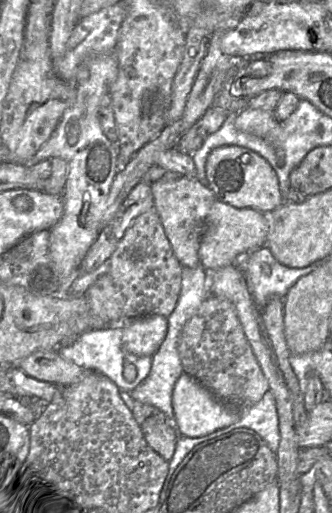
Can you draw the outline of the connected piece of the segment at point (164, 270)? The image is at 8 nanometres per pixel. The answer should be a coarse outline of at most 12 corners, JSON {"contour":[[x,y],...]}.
{"contour":[[155,207],[84,294],[107,323],[169,317],[182,265]]}

